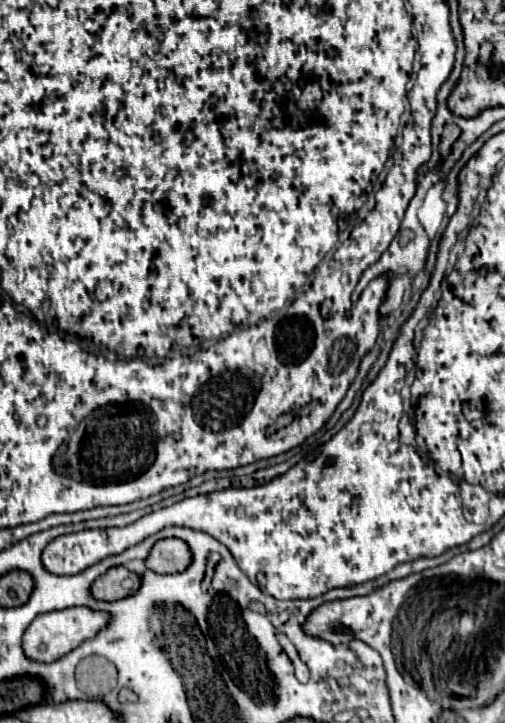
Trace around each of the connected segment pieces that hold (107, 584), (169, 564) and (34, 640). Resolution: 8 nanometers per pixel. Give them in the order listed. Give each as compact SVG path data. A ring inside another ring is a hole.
M111 567L107 573L93 581L91 595L101 601L117 601L133 595L139 589L139 581L139 575L127 571L125 567Z
M181 539L157 541L145 559L145 567L155 573L181 573L189 567L189 563L191 553L185 541Z
M73 607L73 609L37 615L23 635L25 657L31 661L39 661L39 663L53 663L61 659L63 655L67 655L77 645L81 645L85 639L91 639L107 623L107 619L109 619L107 613L91 611L85 607Z

